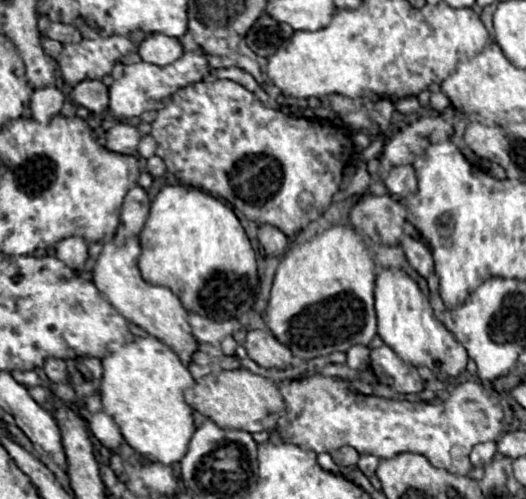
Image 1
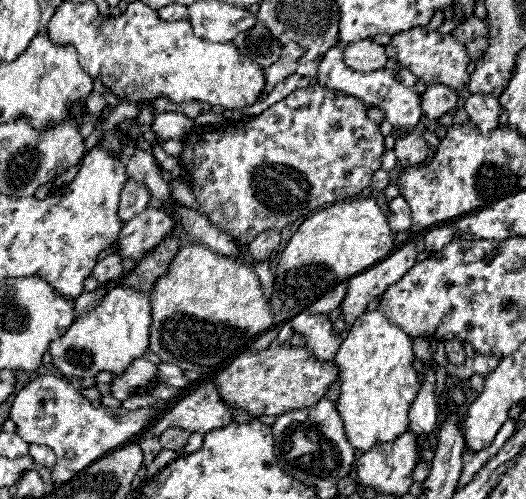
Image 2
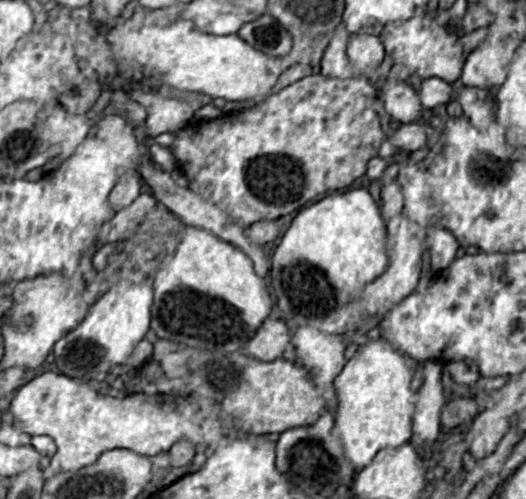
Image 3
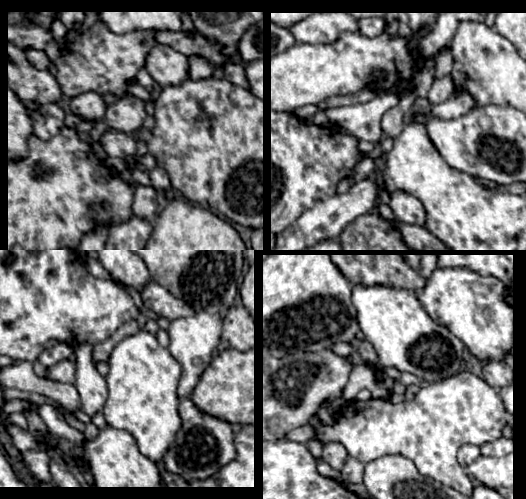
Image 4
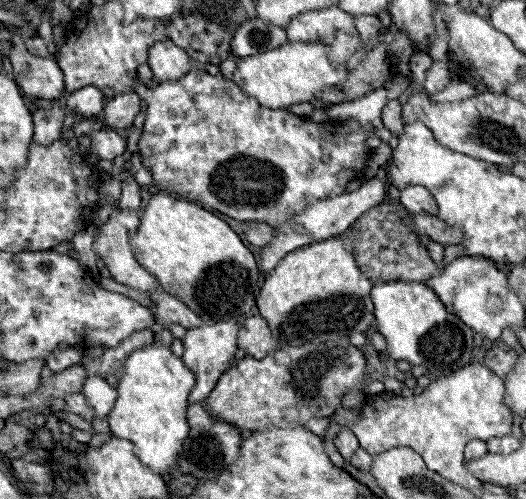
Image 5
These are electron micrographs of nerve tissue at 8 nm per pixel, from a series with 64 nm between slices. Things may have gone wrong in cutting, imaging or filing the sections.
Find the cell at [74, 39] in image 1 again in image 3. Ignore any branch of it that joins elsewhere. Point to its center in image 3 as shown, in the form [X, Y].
[474, 17]

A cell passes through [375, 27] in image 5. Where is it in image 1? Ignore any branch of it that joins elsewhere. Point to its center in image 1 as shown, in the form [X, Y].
[342, 0]

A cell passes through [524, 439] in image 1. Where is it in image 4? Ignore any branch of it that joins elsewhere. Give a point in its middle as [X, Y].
[500, 447]

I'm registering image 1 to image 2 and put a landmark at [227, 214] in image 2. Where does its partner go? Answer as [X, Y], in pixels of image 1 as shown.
[307, 206]

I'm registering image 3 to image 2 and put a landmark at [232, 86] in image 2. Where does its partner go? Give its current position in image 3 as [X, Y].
[235, 79]

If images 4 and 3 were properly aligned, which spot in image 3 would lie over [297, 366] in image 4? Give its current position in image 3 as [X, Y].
[212, 359]

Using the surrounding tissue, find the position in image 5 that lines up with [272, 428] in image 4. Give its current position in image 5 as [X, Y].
[287, 417]

